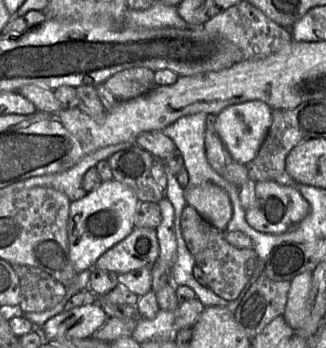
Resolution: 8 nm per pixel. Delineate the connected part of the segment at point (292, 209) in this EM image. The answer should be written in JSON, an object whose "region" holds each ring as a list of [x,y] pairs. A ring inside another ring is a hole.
{"region":[[[276,181],[256,182],[256,202],[245,219],[262,233],[282,234],[295,228],[309,213],[310,205],[293,187]]]}

